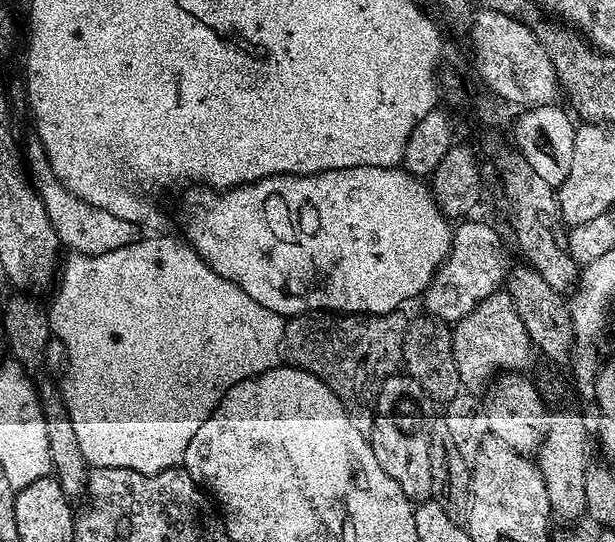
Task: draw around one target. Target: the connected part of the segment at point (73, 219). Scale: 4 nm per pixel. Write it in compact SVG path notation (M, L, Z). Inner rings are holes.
M29 134L23 140L23 150L28 171L37 195L44 202L44 209L51 220L52 228L59 237L62 247L71 252L83 256L98 256L123 246L134 245L144 239L145 232L142 225L130 222L125 218L116 217L105 210L99 210L87 202L83 202L78 196L71 194L69 190L55 177L51 167L51 158L47 158L47 150L43 150L43 142L35 134Z

